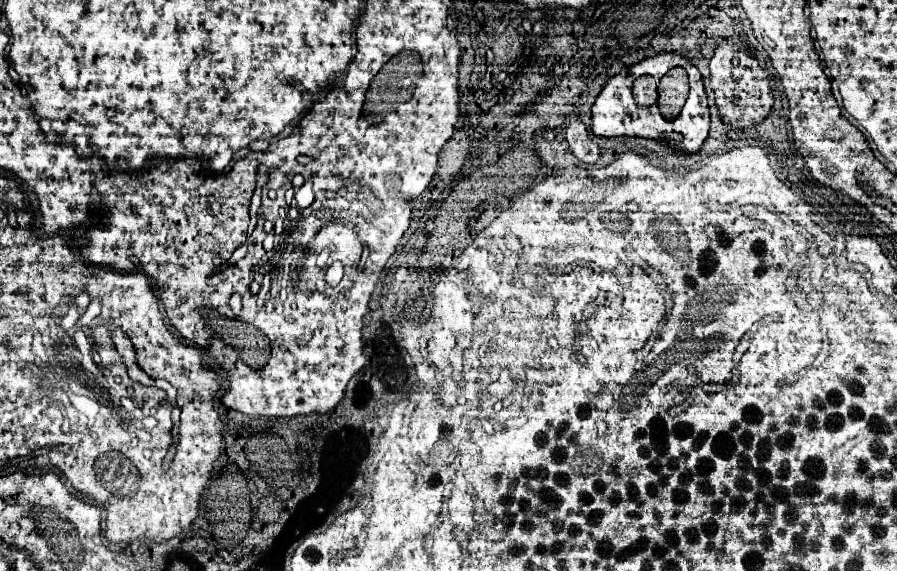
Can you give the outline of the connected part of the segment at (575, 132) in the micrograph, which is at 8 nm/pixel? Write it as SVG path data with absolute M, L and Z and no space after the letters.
M572 121L566 127L566 141L570 145L570 151L584 163L592 165L596 163L598 155L600 155L600 147L594 143L594 139L590 137L590 133L586 131L582 121Z

